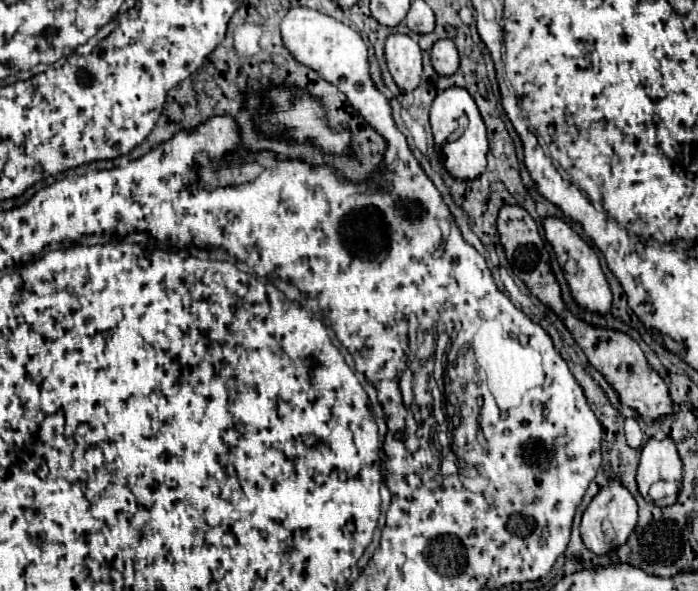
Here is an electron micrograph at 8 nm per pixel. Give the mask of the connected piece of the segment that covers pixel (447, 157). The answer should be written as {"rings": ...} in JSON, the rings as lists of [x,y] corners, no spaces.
{"rings":[[[448,88],[446,92],[438,92],[438,96],[432,102],[430,108],[430,126],[434,136],[434,146],[442,154],[442,164],[454,176],[456,180],[474,180],[486,170],[486,154],[488,154],[488,138],[486,138],[486,126],[482,122],[482,116],[478,112],[478,106],[474,98],[464,88]]]}

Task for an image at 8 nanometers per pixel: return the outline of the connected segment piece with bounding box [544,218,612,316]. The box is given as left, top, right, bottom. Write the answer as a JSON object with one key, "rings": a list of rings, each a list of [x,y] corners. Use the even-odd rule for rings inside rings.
{"rings":[[[546,218],[544,220],[544,230],[546,230],[546,238],[548,242],[552,244],[554,252],[556,252],[556,258],[564,270],[564,278],[570,286],[570,292],[572,292],[572,298],[574,302],[588,310],[588,312],[594,312],[594,314],[608,314],[610,310],[610,304],[612,304],[612,292],[610,292],[610,286],[608,286],[608,280],[600,268],[600,262],[598,262],[598,256],[594,254],[594,250],[562,220],[558,218]]]}

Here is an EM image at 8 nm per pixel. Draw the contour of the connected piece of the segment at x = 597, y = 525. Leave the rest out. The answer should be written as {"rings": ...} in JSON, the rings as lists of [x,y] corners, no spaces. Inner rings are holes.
{"rings":[[[610,480],[608,486],[604,486],[594,498],[592,502],[588,504],[584,516],[582,516],[582,524],[580,524],[580,534],[582,534],[582,542],[584,546],[602,556],[608,552],[608,546],[606,546],[606,540],[604,540],[604,532],[602,532],[602,524],[608,520],[608,524],[612,526],[614,530],[614,542],[610,544],[610,548],[618,548],[622,544],[626,544],[628,536],[632,534],[634,526],[636,526],[636,520],[638,520],[638,506],[636,506],[636,500],[632,498],[632,494],[616,480]]]}

